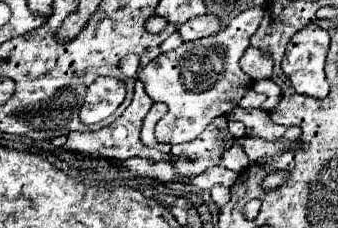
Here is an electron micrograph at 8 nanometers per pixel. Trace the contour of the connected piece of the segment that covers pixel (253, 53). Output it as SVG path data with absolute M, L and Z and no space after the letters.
M249 46L245 50L245 56L239 60L241 70L245 74L249 74L253 80L261 80L261 78L269 78L271 72L267 72L267 54L263 54L261 50Z

